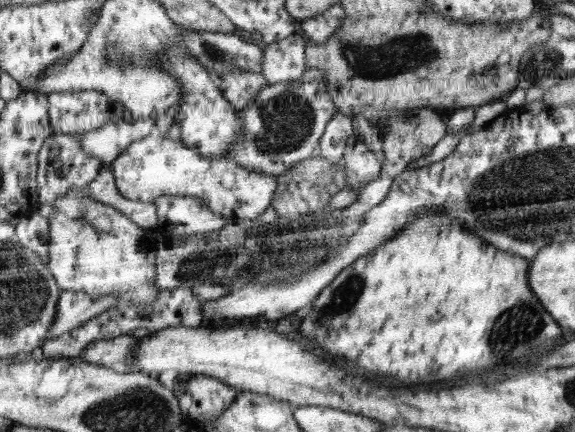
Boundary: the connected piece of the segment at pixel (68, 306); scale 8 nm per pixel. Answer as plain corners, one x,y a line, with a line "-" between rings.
61,291
60,303
57,305
57,319
44,342
55,339
62,333
79,327
106,310
118,306
118,295
102,295
101,298
92,299
84,291

